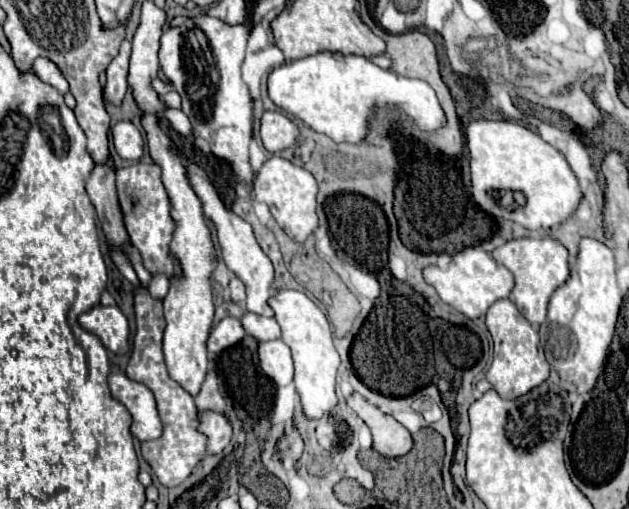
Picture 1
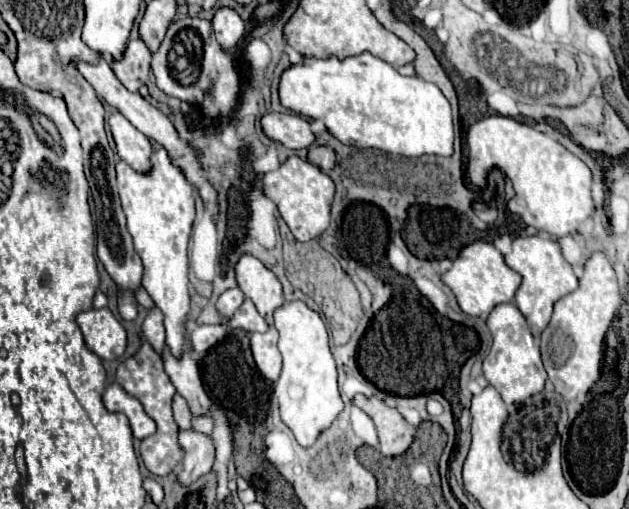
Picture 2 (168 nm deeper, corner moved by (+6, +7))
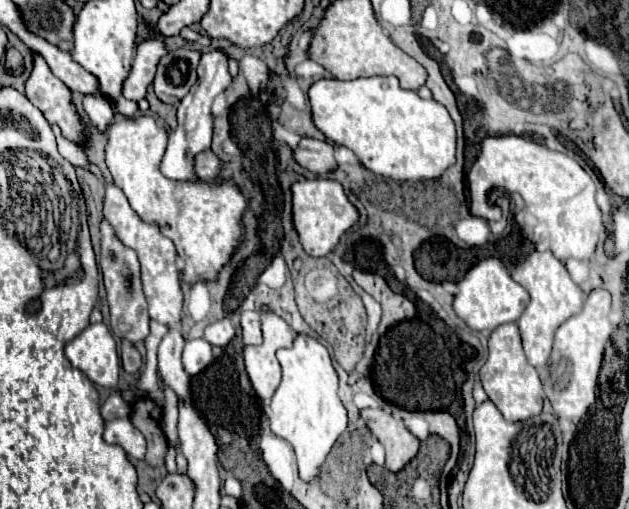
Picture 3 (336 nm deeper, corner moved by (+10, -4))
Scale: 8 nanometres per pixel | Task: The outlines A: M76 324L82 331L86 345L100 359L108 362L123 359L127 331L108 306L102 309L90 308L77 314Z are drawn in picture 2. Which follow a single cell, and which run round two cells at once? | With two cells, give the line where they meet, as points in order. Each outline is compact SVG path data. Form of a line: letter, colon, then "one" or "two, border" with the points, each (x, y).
A: one

